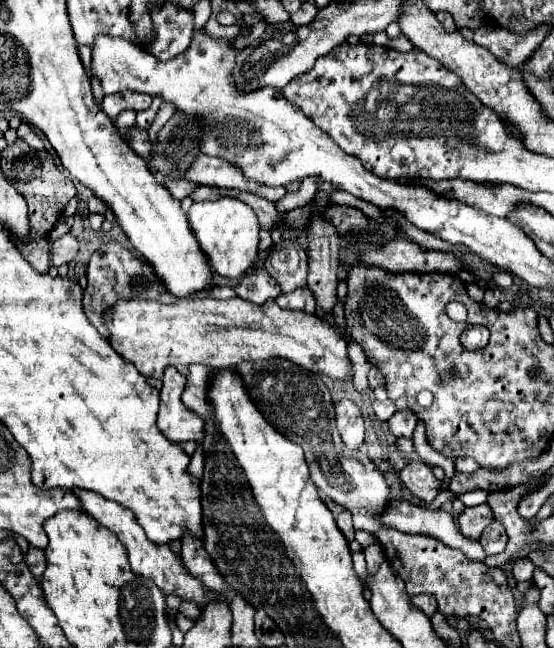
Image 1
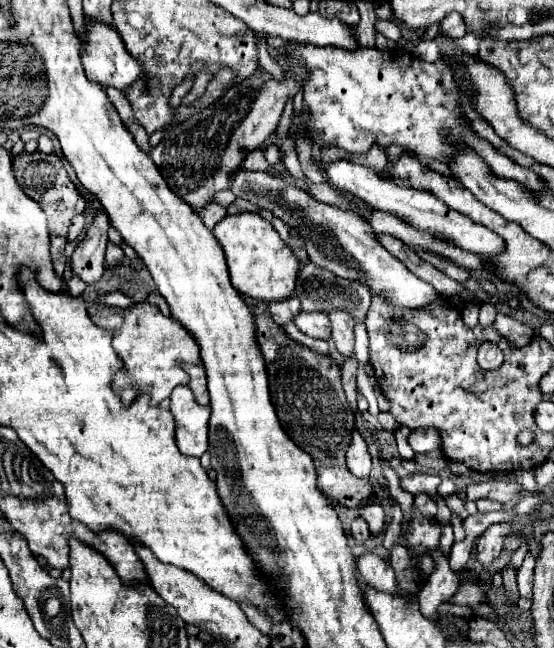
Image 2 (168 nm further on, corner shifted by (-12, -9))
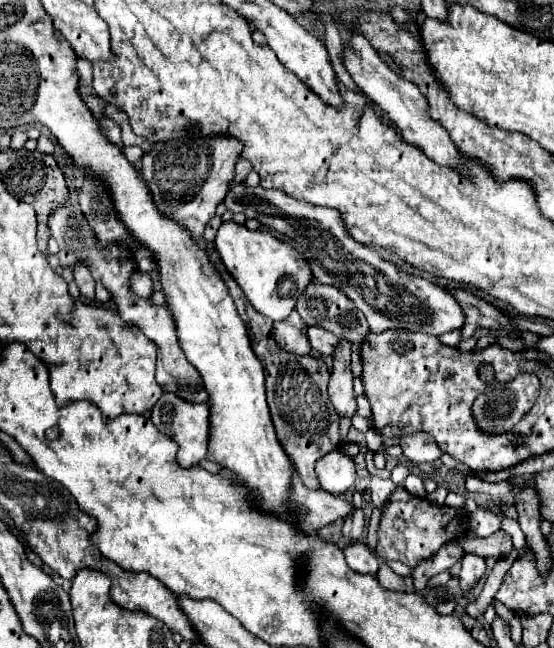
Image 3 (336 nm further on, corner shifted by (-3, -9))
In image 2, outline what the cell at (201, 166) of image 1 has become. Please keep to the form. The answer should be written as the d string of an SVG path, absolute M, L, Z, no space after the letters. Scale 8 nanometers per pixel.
M240 168L232 174L232 188L238 198L250 200L264 210L270 210L274 216L284 220L288 226L298 228L302 240L306 242L306 250L316 266L334 272L340 278L354 278L368 284L370 292L382 292L396 306L418 308L440 296L428 282L416 278L400 260L388 254L374 236L374 230L352 212L344 212L336 206L318 202L310 198L296 186L286 186L282 178L274 178L266 172L250 172Z

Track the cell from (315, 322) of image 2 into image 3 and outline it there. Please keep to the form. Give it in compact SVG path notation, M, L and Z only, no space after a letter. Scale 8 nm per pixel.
M309 328L307 332L309 336L309 342L311 342L311 348L317 350L321 356L333 356L337 344L339 344L339 338L323 328Z

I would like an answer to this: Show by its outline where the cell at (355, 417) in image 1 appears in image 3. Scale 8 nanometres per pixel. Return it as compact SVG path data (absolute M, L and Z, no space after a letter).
M339 450L325 454L315 464L315 472L319 486L329 494L347 492L355 482L355 462Z

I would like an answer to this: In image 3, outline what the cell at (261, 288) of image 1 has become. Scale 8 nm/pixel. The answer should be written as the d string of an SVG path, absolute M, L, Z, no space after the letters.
M291 312L291 316L279 324L275 324L275 342L281 350L305 356L311 352L309 340L307 340L307 324L303 324L301 316L297 312Z

